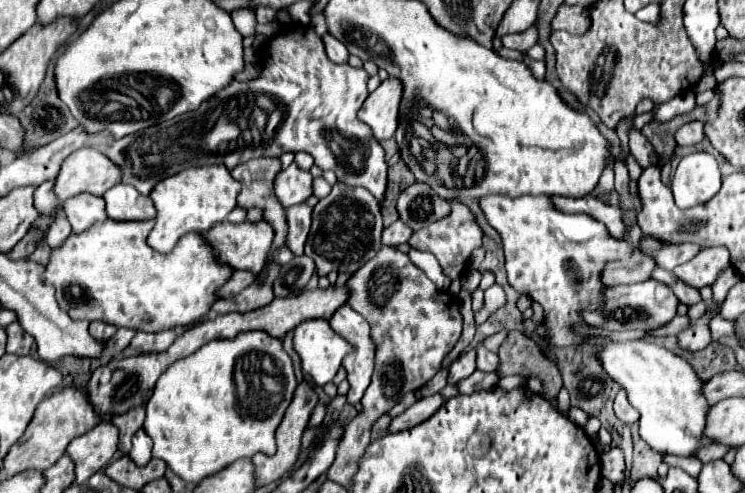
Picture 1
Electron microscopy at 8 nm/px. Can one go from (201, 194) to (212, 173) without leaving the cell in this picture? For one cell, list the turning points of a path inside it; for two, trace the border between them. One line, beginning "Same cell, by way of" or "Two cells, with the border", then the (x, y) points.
Same cell, by way of (216, 182)

